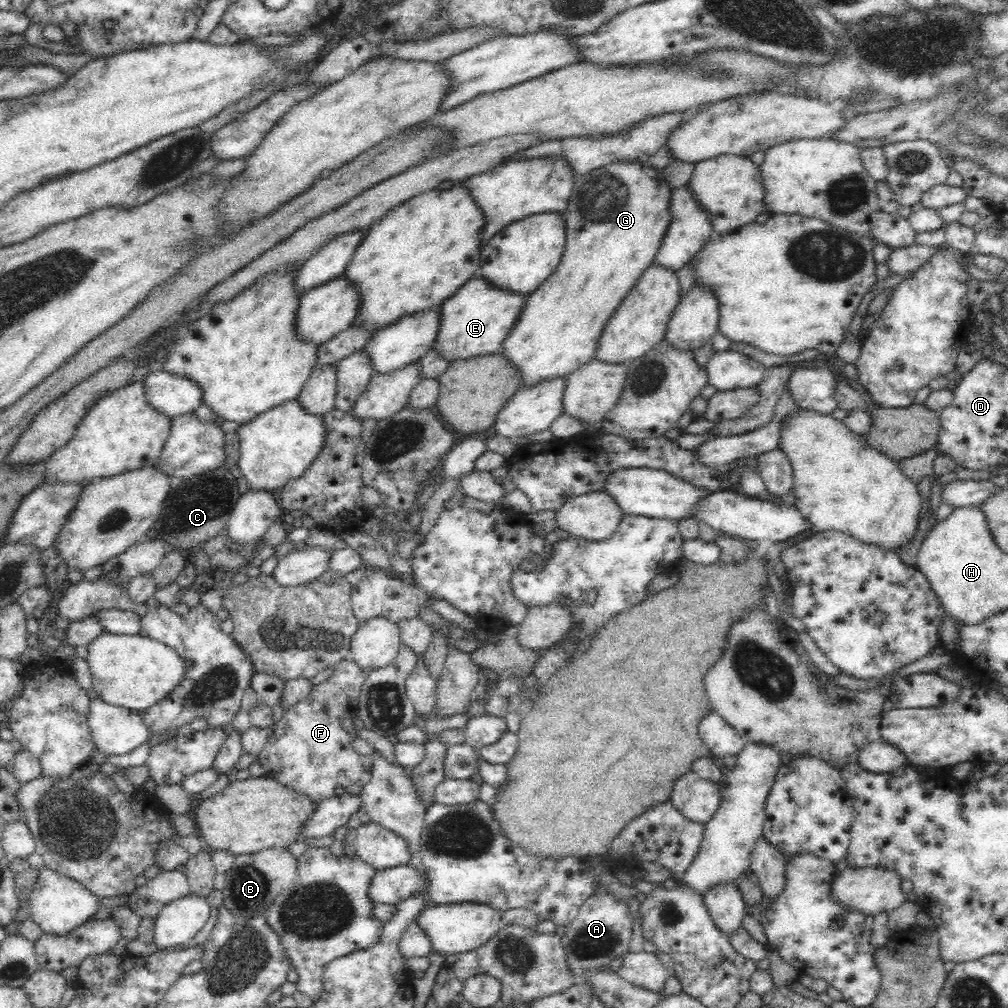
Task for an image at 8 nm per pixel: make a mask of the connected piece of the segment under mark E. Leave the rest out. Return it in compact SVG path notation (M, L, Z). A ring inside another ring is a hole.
M482 276L470 277L437 309L440 322L430 350L434 349L448 362L498 353L504 336L508 336L512 324L518 320L526 298L527 295L496 289L487 284Z

